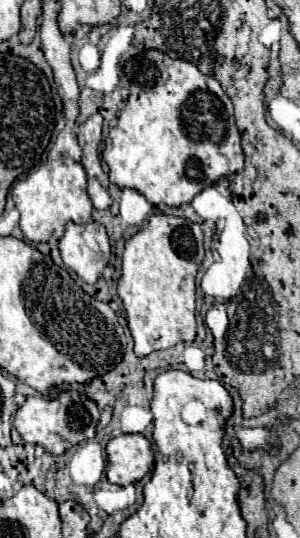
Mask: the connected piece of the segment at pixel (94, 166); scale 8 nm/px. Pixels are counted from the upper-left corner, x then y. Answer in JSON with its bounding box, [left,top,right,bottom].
[77,113,103,177]

